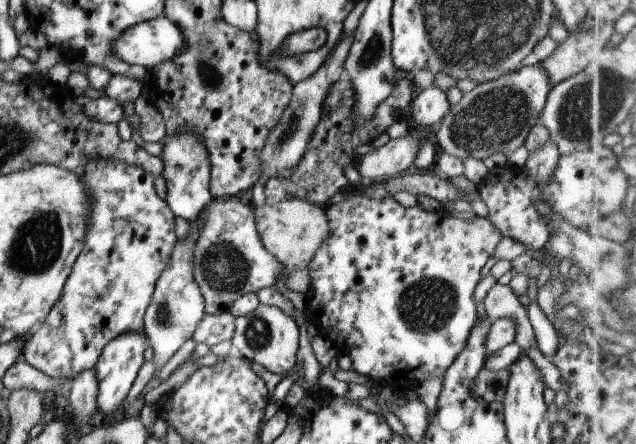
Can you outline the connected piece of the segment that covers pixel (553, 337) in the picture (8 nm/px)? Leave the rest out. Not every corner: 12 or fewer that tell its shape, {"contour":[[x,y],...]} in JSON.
{"contour":[[530,301],[527,317],[537,347],[553,359],[560,345],[555,326],[537,302]]}

